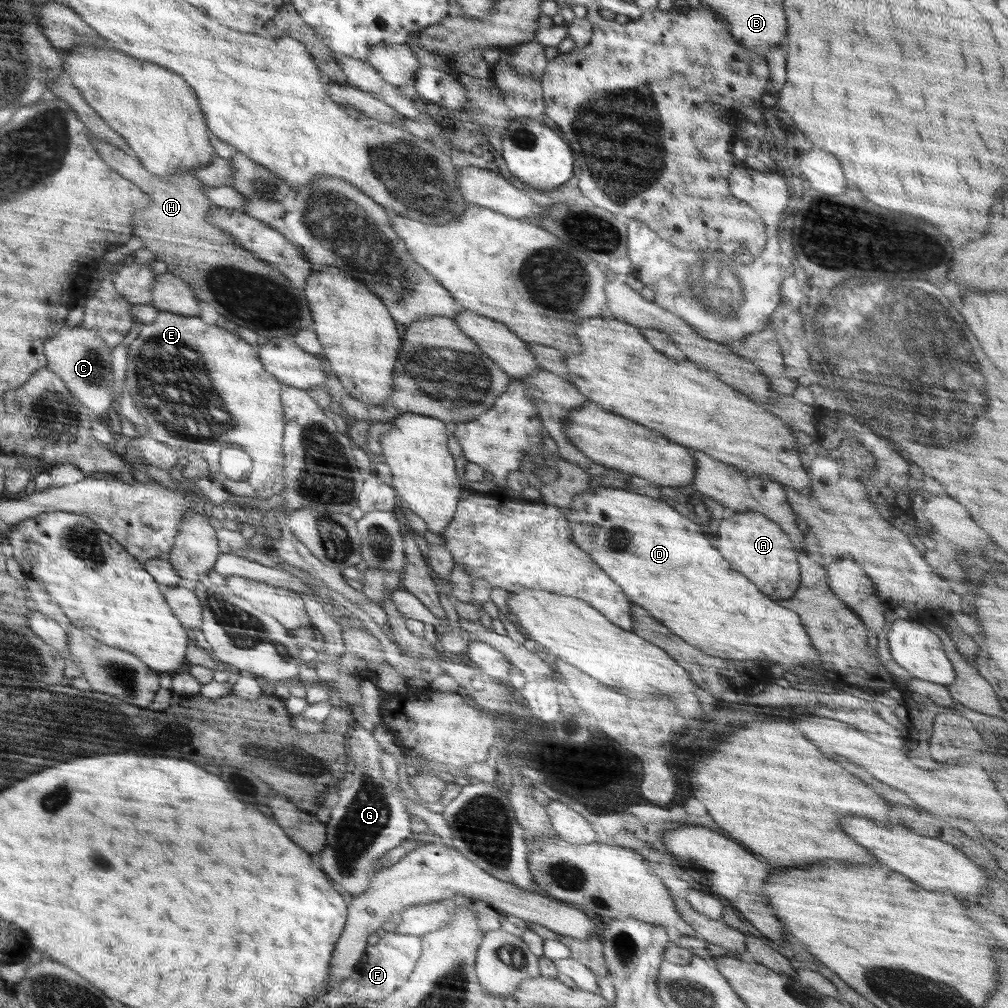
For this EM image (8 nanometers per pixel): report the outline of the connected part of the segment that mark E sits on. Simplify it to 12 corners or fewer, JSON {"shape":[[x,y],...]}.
{"shape":[[160,311],[129,344],[125,388],[149,436],[246,448],[242,480],[284,490],[284,385],[258,346]]}

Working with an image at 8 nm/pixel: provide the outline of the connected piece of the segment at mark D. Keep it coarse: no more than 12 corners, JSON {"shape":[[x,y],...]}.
{"shape":[[577,494],[572,541],[684,642],[819,666],[801,618],[665,502]]}

